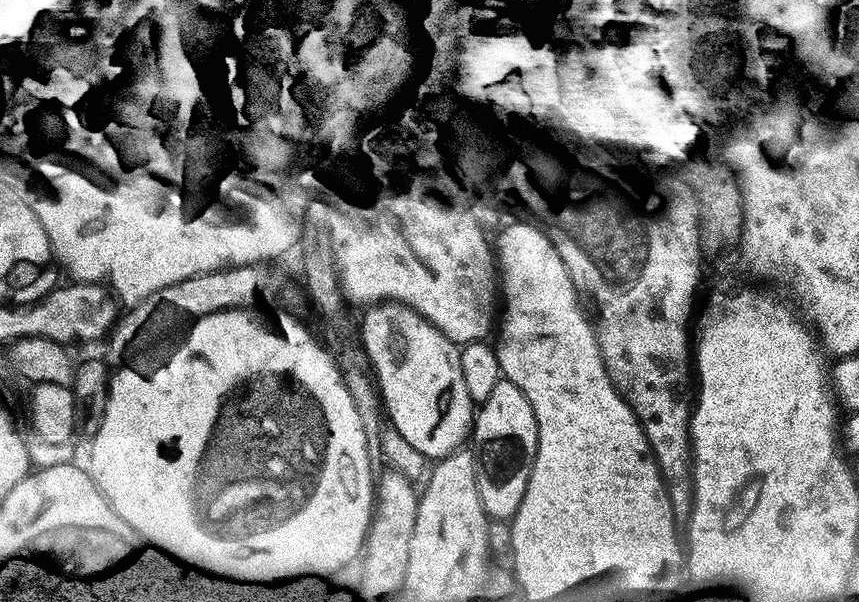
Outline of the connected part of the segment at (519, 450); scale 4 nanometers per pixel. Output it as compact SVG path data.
M500 379L486 402L474 412L470 433L470 451L476 460L478 496L489 521L511 521L526 492L532 463L538 446L538 422L530 398L514 382Z

